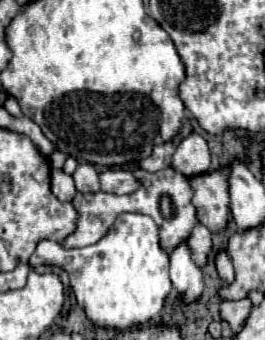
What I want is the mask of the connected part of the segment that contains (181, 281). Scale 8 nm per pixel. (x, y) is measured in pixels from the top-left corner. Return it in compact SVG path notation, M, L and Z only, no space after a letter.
M188 241L178 243L170 253L170 279L184 303L196 301L202 295L202 271L192 257Z

